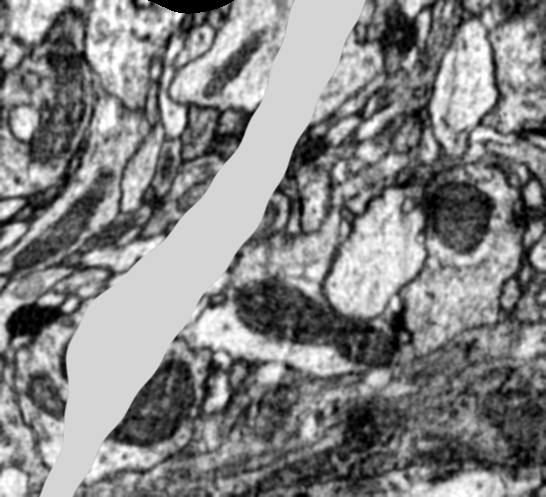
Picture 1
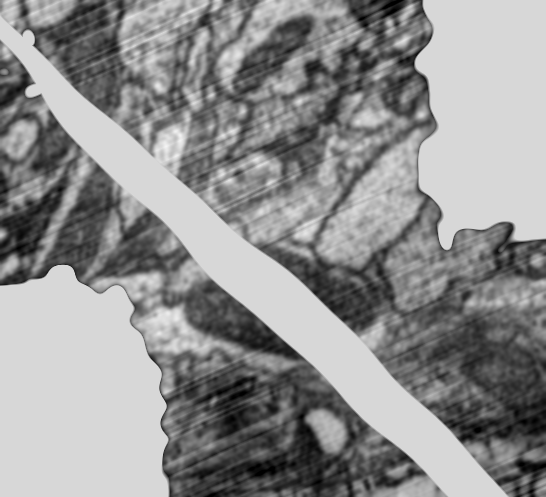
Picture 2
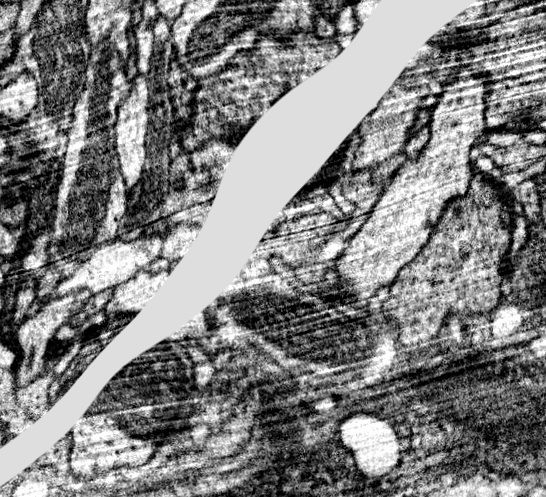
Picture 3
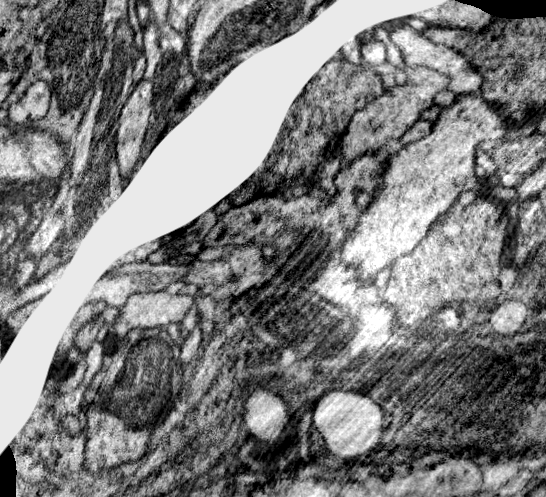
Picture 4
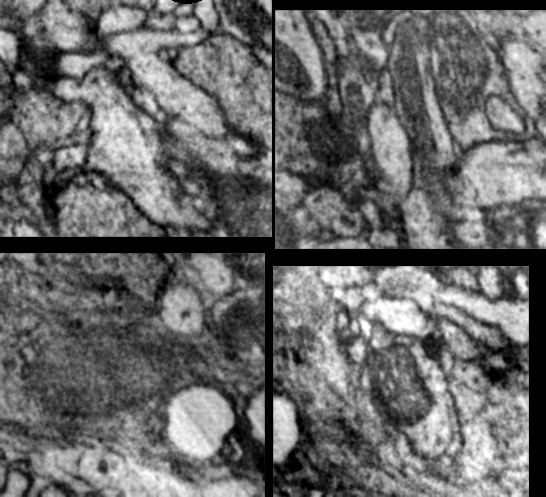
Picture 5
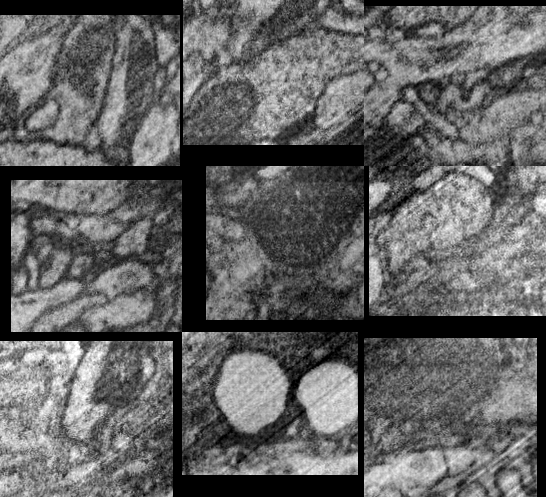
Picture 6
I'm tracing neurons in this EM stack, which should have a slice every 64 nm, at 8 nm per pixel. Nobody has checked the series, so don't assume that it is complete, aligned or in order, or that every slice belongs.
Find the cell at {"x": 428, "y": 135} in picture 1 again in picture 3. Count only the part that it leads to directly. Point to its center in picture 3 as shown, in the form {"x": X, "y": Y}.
{"x": 417, "y": 141}

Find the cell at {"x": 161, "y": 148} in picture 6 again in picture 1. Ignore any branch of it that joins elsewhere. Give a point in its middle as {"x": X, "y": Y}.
{"x": 138, "y": 174}

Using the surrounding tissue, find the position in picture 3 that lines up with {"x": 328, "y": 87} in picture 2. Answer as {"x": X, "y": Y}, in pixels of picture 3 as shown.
{"x": 285, "y": 74}

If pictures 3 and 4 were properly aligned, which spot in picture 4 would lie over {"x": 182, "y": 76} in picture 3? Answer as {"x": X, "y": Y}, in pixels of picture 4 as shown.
{"x": 188, "y": 85}

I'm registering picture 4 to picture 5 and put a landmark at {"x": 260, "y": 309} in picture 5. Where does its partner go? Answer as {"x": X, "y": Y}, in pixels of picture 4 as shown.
{"x": 288, "y": 315}

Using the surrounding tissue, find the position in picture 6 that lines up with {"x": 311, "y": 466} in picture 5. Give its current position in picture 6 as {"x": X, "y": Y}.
{"x": 211, "y": 427}

